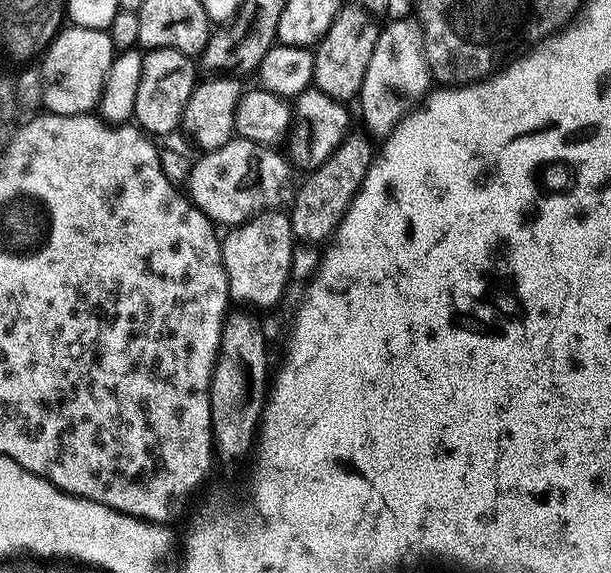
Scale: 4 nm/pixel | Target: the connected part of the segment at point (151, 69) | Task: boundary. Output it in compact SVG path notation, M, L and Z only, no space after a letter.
M153 48L145 51L143 57L138 98L134 98L134 120L145 133L164 136L177 131L180 115L198 83L198 72L189 56L173 48Z

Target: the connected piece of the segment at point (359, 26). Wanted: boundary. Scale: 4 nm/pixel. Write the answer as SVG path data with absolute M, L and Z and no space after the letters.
M355 6L341 7L339 15L330 26L328 33L314 48L314 72L312 84L317 91L339 102L355 101L360 95L367 64L372 50L366 39L361 9Z

